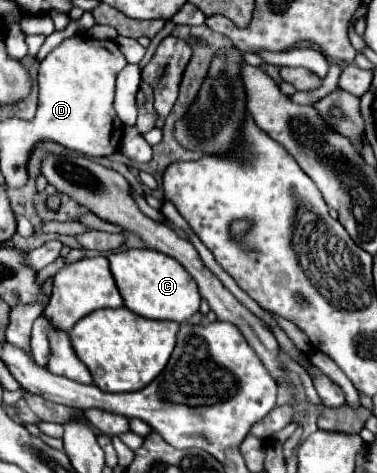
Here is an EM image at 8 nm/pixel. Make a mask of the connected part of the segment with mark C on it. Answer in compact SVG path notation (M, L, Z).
M124 250L108 256L110 270L124 298L124 306L132 312L152 320L174 320L178 324L188 322L200 310L200 292L194 278L184 266L156 250Z

